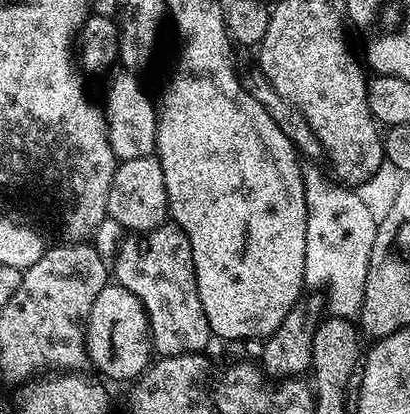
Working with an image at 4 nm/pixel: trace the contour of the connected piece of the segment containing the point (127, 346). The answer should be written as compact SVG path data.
M109 283L101 295L93 299L93 311L89 311L87 320L87 356L90 364L96 365L108 377L108 382L134 382L152 364L151 325L147 321L147 312L141 299L137 299L137 295L125 286Z

